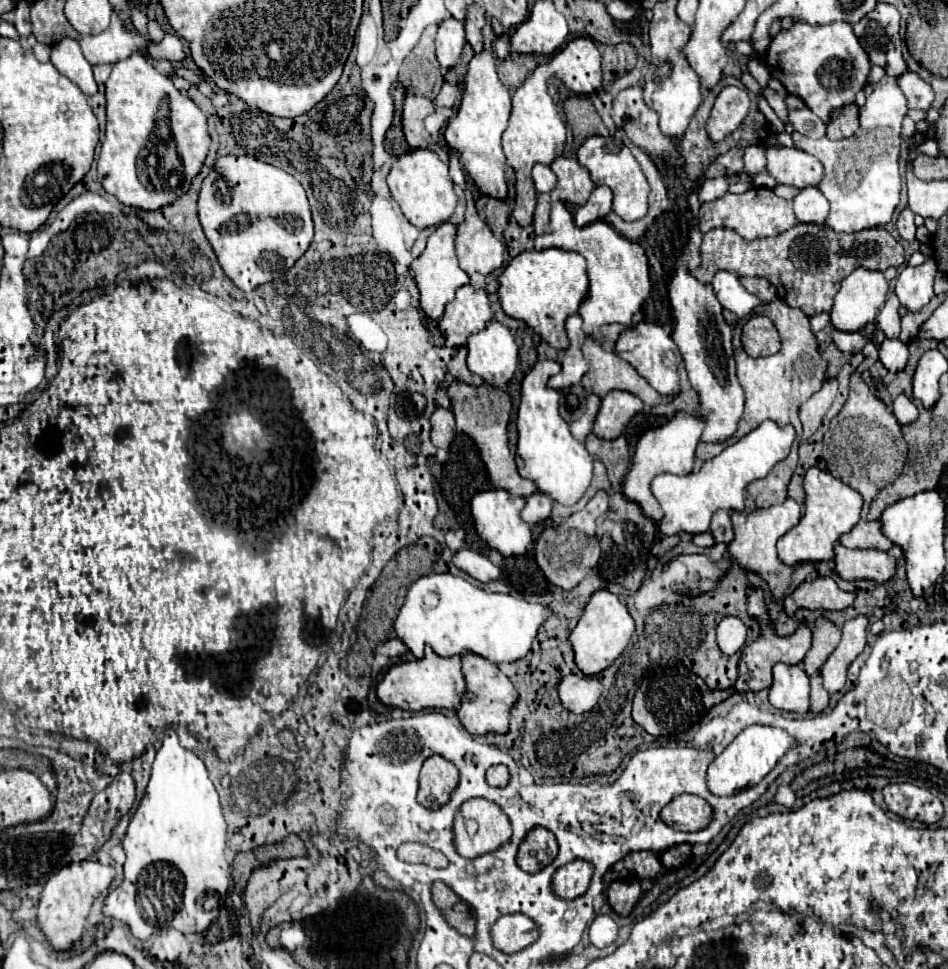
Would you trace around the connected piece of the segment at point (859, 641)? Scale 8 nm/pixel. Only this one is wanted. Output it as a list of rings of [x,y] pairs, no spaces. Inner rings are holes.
[[[859,615],[851,621],[845,621],[845,625],[841,629],[843,631],[841,643],[829,655],[829,661],[821,669],[823,685],[829,693],[837,693],[845,687],[845,677],[847,677],[849,665],[865,649],[867,627],[869,627],[869,619],[865,615]]]

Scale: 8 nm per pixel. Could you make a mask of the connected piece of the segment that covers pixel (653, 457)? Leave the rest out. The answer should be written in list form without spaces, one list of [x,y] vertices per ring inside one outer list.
[[[677,413],[671,421],[667,421],[665,425],[647,431],[635,449],[635,457],[631,461],[631,469],[625,477],[623,483],[623,495],[629,501],[635,501],[637,505],[641,505],[643,513],[653,519],[653,521],[661,521],[663,511],[659,507],[659,503],[655,501],[649,485],[653,481],[653,477],[661,475],[661,473],[675,473],[675,475],[689,475],[693,471],[693,463],[695,463],[695,447],[699,443],[703,431],[703,421],[697,415],[687,415],[687,413]]]

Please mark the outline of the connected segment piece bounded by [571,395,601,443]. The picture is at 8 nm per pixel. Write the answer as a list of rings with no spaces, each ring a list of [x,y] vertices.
[[[589,395],[587,397],[587,409],[585,409],[585,413],[571,423],[571,433],[573,433],[573,437],[577,441],[583,443],[587,439],[587,435],[593,431],[593,423],[595,423],[599,405],[601,405],[601,399],[595,397],[595,395]]]

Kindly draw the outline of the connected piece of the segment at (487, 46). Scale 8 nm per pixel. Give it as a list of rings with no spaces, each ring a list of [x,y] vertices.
[[[487,23],[483,29],[483,51],[475,55],[467,65],[467,81],[465,81],[465,93],[461,99],[461,107],[455,117],[449,119],[445,129],[447,145],[455,151],[459,151],[459,159],[469,171],[473,183],[481,191],[481,195],[505,199],[507,197],[507,179],[505,179],[505,155],[501,149],[501,135],[507,129],[507,121],[511,115],[511,93],[507,87],[501,85],[497,71],[495,71],[495,59],[493,59],[493,41],[495,33],[491,25]]]

